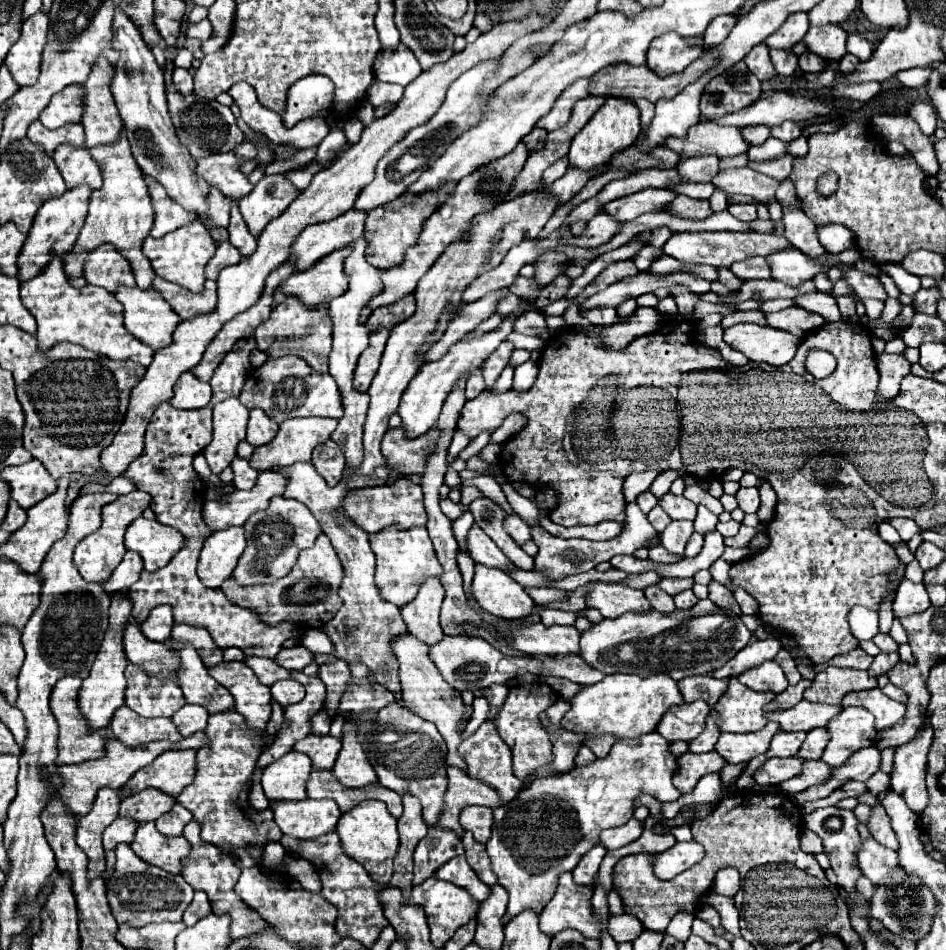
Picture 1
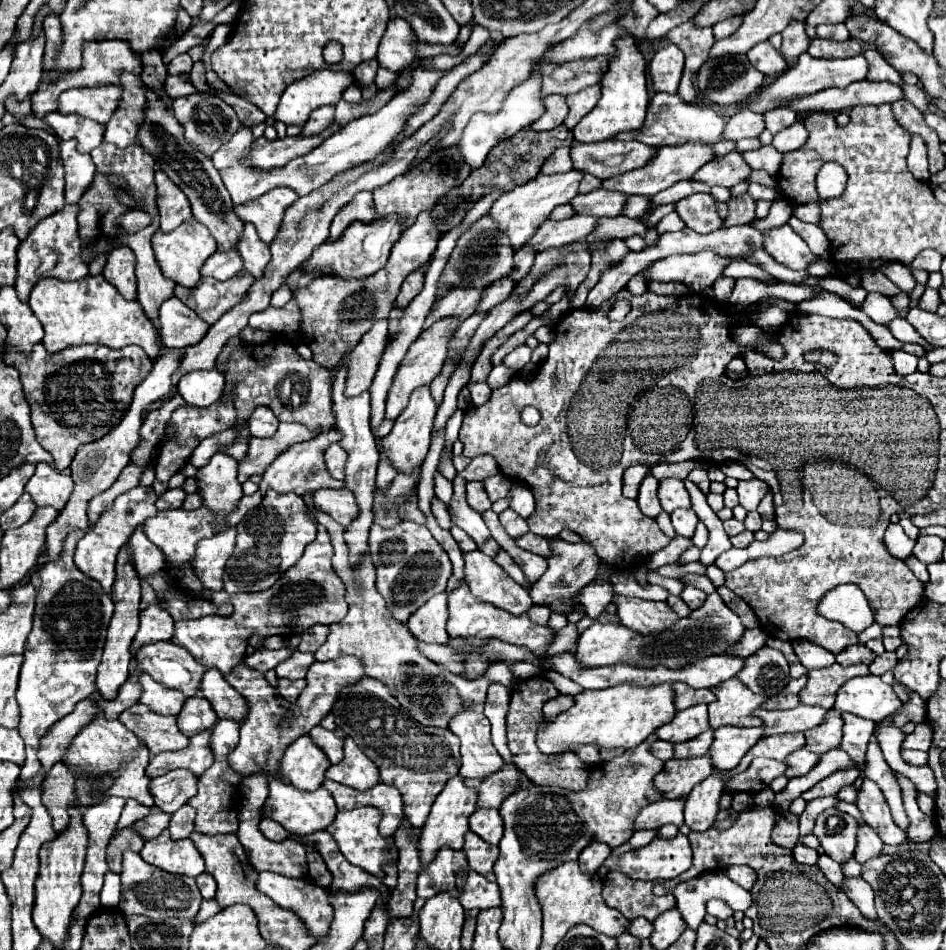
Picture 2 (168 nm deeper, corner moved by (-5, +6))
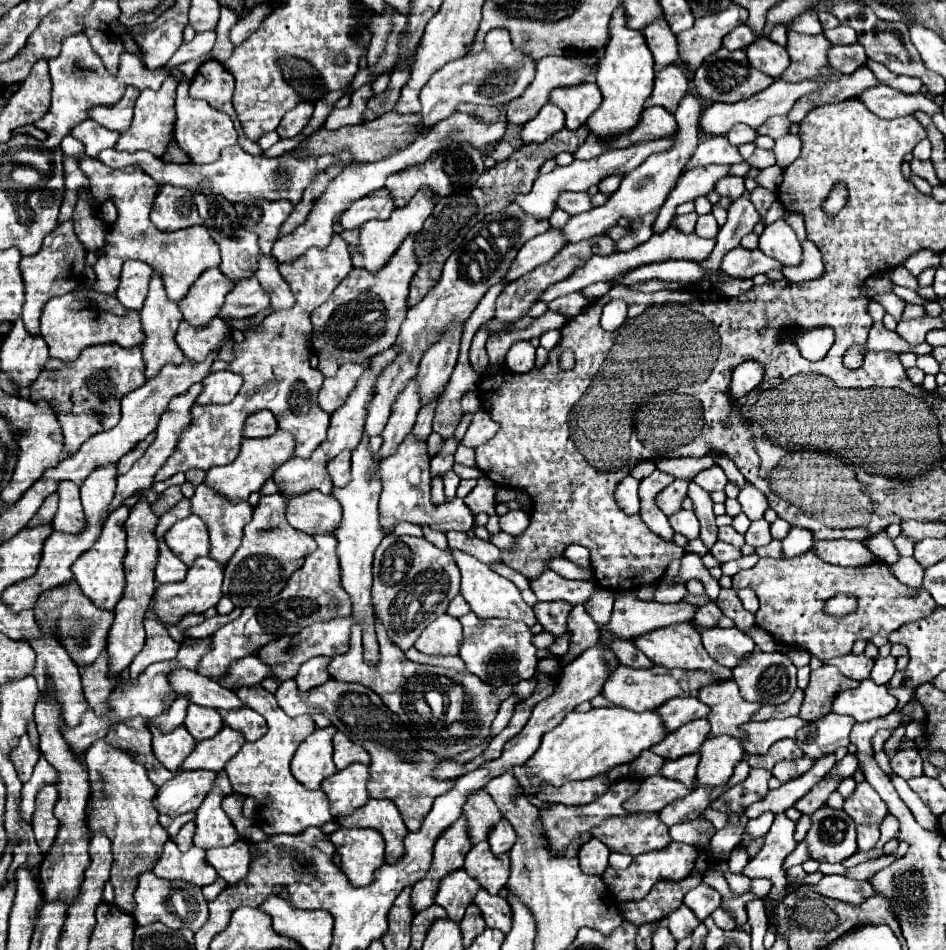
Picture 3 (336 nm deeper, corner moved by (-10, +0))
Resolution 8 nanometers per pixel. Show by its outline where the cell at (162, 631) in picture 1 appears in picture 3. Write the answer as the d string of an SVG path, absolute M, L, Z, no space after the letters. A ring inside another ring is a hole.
M144 619L144 627L146 627L146 645L128 667L132 679L136 679L136 675L140 675L140 671L144 671L148 665L152 665L156 661L174 659L180 649L180 643L176 643L168 635L168 631L162 623L152 621L152 619Z

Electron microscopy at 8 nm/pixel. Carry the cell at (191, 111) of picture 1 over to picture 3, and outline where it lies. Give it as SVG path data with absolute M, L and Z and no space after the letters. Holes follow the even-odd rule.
M183 79L177 89L178 97L176 97L176 141L180 145L180 149L192 159L192 163L214 163L222 149L228 145L234 145L238 141L236 129L232 119L224 113L224 111L216 111L214 107L210 107L204 101L198 99L190 99L188 97L188 86L191 80Z

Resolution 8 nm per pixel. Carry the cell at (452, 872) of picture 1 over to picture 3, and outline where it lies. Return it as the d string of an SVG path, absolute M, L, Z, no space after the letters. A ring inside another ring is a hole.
M480 889L474 903L482 911L488 927L496 927L508 933L508 927L512 925L512 909L508 907L508 901L504 897L488 895L488 891Z

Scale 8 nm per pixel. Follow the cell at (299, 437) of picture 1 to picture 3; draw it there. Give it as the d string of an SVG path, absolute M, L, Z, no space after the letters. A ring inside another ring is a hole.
M278 429L274 435L264 437L264 439L244 439L240 455L222 467L212 467L204 479L204 483L208 483L210 487L214 487L216 491L220 491L222 495L226 495L228 499L248 499L248 495L252 491L260 491L260 487L266 483L266 479L272 477L274 469L288 461L294 453L296 447L296 439L290 431L282 431Z

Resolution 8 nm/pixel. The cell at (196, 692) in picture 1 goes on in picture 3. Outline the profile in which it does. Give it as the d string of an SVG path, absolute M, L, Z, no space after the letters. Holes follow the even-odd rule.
M240 707L234 711L224 711L224 723L236 731L240 731L246 741L256 741L266 731L266 721L250 707Z

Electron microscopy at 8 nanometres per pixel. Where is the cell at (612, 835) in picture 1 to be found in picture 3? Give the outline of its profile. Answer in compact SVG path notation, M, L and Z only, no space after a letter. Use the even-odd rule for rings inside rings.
M698 785L696 791L692 791L692 795L686 795L684 799L676 799L670 805L666 805L658 813L658 817L664 825L672 827L672 825L686 823L686 821L700 817L704 809L708 807L708 803L710 803L710 787Z

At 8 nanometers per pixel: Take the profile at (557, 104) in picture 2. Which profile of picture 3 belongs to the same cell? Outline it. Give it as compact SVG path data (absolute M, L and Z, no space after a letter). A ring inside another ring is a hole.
M552 103L544 105L540 113L530 119L522 129L522 141L524 143L542 143L544 139L552 137L554 133L564 129L564 111Z

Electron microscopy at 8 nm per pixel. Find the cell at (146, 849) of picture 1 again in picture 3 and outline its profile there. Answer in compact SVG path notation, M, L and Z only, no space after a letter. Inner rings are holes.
M170 839L164 843L164 851L152 869L162 879L182 879L196 885L210 885L214 883L216 869L206 861L206 851L192 847L190 851L182 853L176 843Z

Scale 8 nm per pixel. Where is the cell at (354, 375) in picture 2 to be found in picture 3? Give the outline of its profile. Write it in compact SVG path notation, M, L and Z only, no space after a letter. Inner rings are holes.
M366 359L364 363L346 363L338 369L334 377L328 377L324 381L320 395L318 395L318 403L326 413L334 413L346 403L348 395L356 389L358 379L370 367L370 361L372 359Z

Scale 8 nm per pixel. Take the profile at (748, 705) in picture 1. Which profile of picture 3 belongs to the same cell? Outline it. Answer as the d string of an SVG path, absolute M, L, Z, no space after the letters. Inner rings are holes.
M732 679L728 683L720 683L720 687L704 687L698 699L712 707L712 715L706 717L712 725L710 737L718 735L742 737L744 731L740 725L750 721L752 715L762 707L760 703L746 701Z

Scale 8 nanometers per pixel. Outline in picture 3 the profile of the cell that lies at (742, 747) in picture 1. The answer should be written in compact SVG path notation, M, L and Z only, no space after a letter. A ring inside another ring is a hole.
M720 735L706 739L700 747L702 759L698 763L698 783L700 785L724 785L732 773L734 767L744 759L746 751L740 739L730 735Z

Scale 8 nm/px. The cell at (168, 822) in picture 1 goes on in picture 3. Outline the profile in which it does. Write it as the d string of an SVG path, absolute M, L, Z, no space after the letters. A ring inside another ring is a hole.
M190 821L190 823L186 823L186 825L180 829L180 833L174 837L174 843L178 845L180 851L188 851L188 849L192 847L192 835L194 835L194 829L196 829L196 823Z

